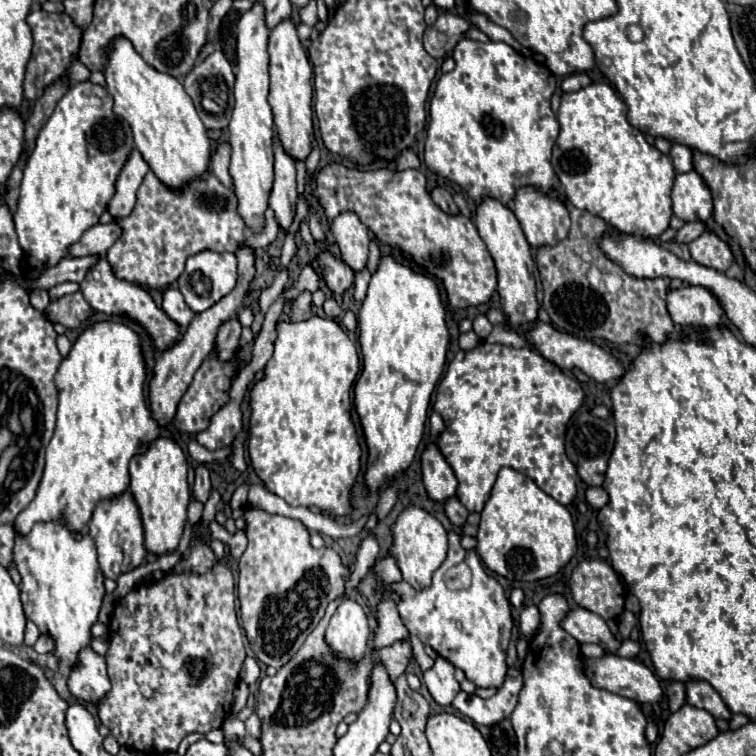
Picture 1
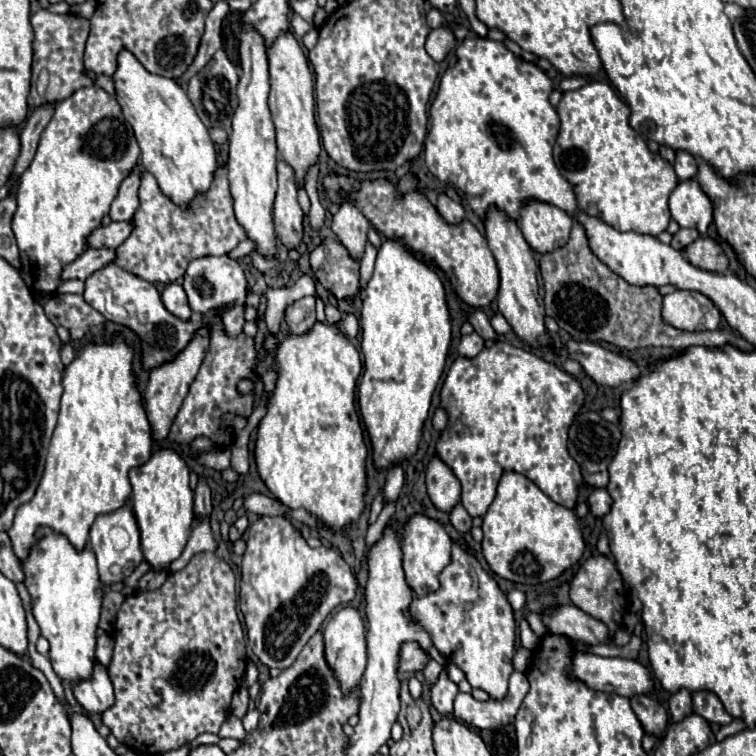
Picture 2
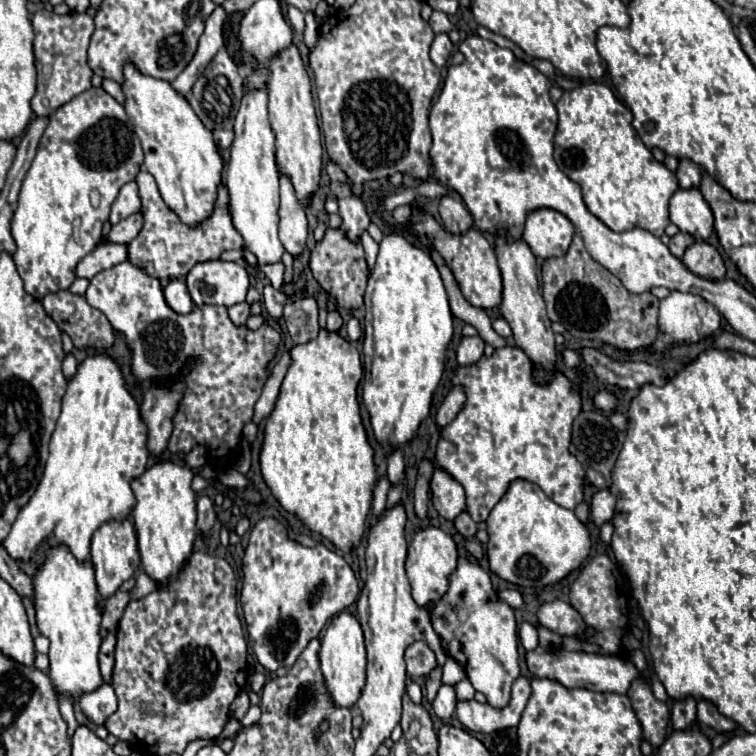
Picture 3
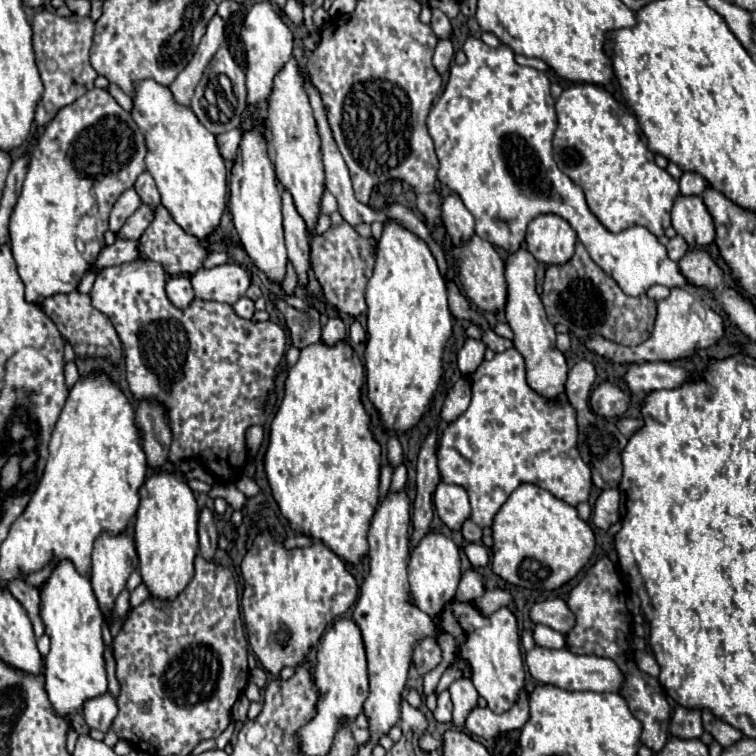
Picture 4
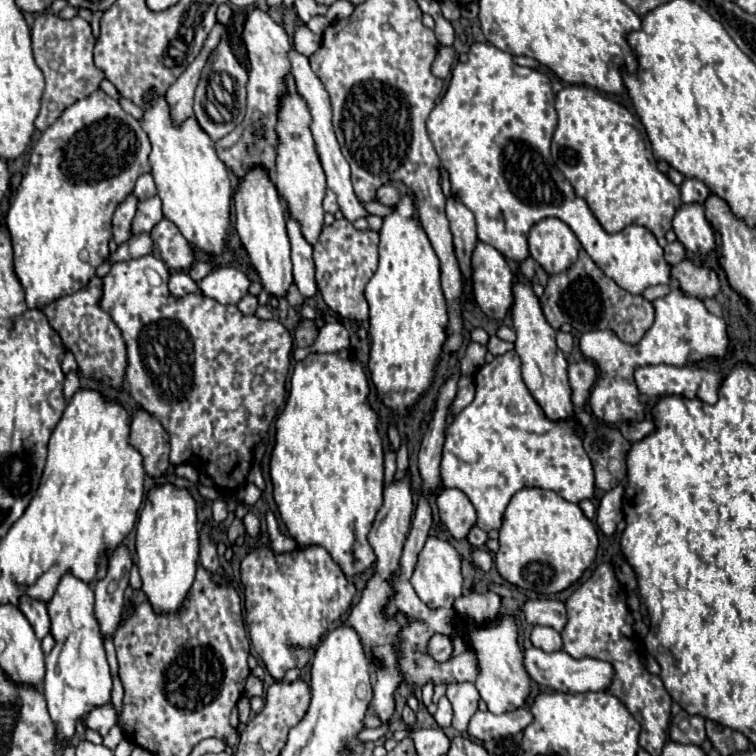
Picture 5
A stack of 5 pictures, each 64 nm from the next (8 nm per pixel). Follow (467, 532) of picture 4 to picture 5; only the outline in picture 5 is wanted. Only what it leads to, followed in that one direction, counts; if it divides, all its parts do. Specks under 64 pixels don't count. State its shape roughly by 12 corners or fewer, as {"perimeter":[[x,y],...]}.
{"perimeter":[[476,526],[468,534],[474,548],[484,548],[488,534]]}

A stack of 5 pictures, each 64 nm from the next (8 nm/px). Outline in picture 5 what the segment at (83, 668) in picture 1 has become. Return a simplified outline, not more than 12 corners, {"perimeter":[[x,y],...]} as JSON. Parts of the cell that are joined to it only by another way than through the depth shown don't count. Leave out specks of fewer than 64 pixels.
{"perimeter":[[112,704],[86,716],[86,726],[106,736],[118,716]]}

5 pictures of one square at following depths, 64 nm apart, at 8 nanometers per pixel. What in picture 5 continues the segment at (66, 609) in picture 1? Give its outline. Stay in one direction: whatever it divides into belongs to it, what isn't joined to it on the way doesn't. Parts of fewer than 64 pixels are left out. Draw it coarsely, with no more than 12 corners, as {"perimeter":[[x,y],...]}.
{"perimeter":[[68,574],[48,604],[42,692],[68,744],[110,704],[92,586]]}

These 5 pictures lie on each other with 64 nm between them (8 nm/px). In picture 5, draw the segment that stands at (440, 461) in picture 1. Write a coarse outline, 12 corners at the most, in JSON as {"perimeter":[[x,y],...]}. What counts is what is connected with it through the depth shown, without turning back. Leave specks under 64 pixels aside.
{"perimeter":[[460,490],[436,498],[440,518],[456,540],[466,540],[478,512]]}

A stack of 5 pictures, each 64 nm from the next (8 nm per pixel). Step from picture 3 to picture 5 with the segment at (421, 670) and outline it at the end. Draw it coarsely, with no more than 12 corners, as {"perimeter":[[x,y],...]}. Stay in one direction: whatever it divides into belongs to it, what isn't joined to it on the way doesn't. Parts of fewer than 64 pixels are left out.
{"perimeter":[[432,636],[428,652],[438,662],[450,660],[454,652],[452,638]]}

